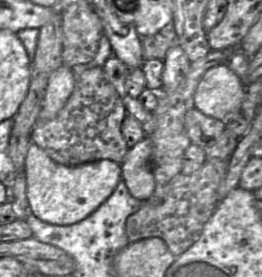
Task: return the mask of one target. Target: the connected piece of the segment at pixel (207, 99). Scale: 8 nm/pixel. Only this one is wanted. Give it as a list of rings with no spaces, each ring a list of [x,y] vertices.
[[[225,64],[209,68],[201,78],[195,95],[194,108],[204,115],[226,121],[244,99],[244,84]]]

